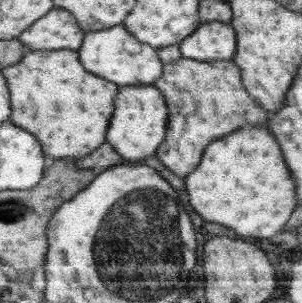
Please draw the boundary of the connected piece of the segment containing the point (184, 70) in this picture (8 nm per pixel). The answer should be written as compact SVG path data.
M181 57L177 62L164 66L162 78L155 80L156 86L165 98L169 111L167 122L167 144L156 152L157 158L173 174L185 176L197 168L203 150L217 138L223 138L247 124L263 126L267 120L267 110L257 106L251 96L241 86L241 70L233 60L203 62Z

